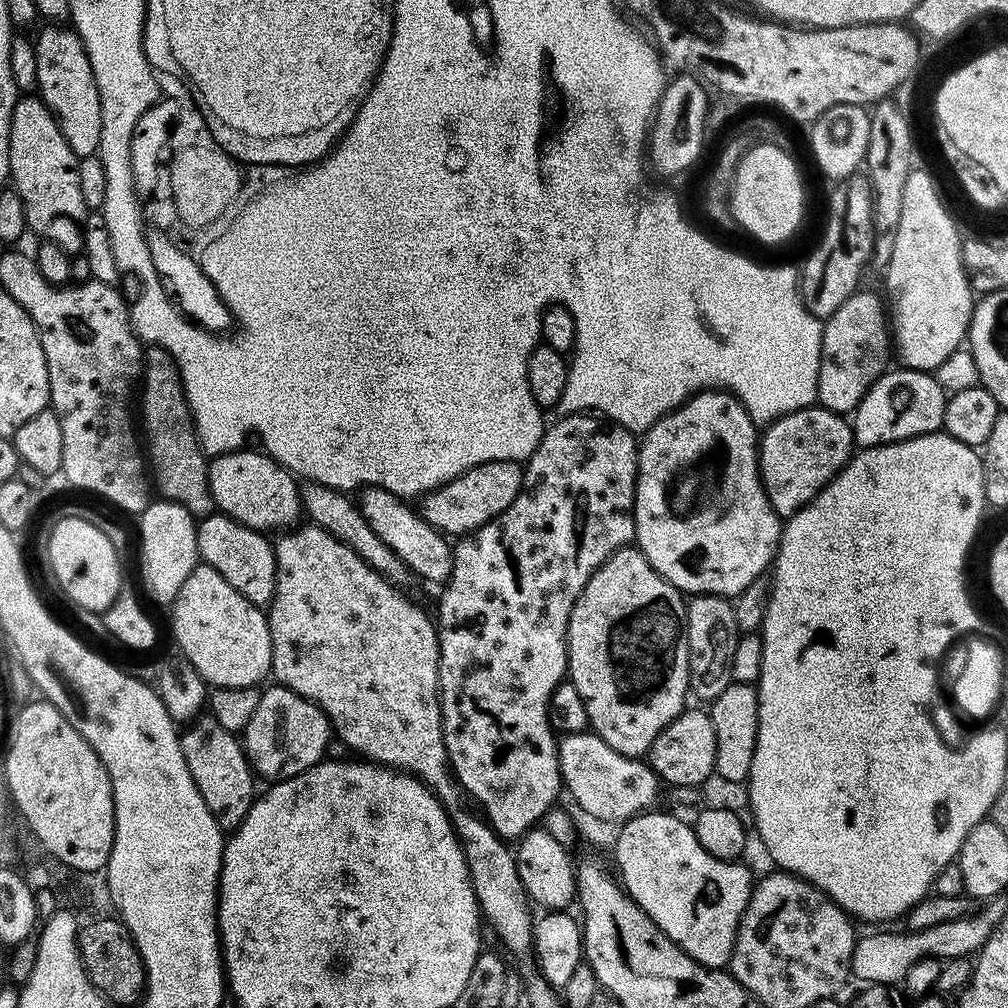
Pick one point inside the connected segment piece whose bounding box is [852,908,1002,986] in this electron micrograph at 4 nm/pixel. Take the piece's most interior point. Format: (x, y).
(882, 957)

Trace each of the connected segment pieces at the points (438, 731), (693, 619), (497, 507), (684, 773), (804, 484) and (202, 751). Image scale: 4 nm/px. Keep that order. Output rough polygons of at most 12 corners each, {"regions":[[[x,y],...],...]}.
{"regions":[[[275,537],[275,683],[440,800],[505,953],[513,849],[464,805],[433,617],[338,538]],[[723,596],[688,605],[688,687],[711,702],[733,684],[741,638]],[[486,462],[424,493],[418,512],[448,538],[474,534],[518,498],[524,468]],[[689,707],[658,734],[646,760],[668,786],[716,771],[707,711]],[[799,408],[758,440],[760,481],[793,516],[847,466],[851,423]],[[211,718],[179,733],[190,778],[220,829],[258,795],[237,733]]]}

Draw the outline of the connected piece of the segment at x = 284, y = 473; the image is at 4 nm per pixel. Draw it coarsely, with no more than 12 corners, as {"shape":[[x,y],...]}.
{"shape":[[263,451],[208,465],[217,509],[255,532],[302,516],[297,477]]}

